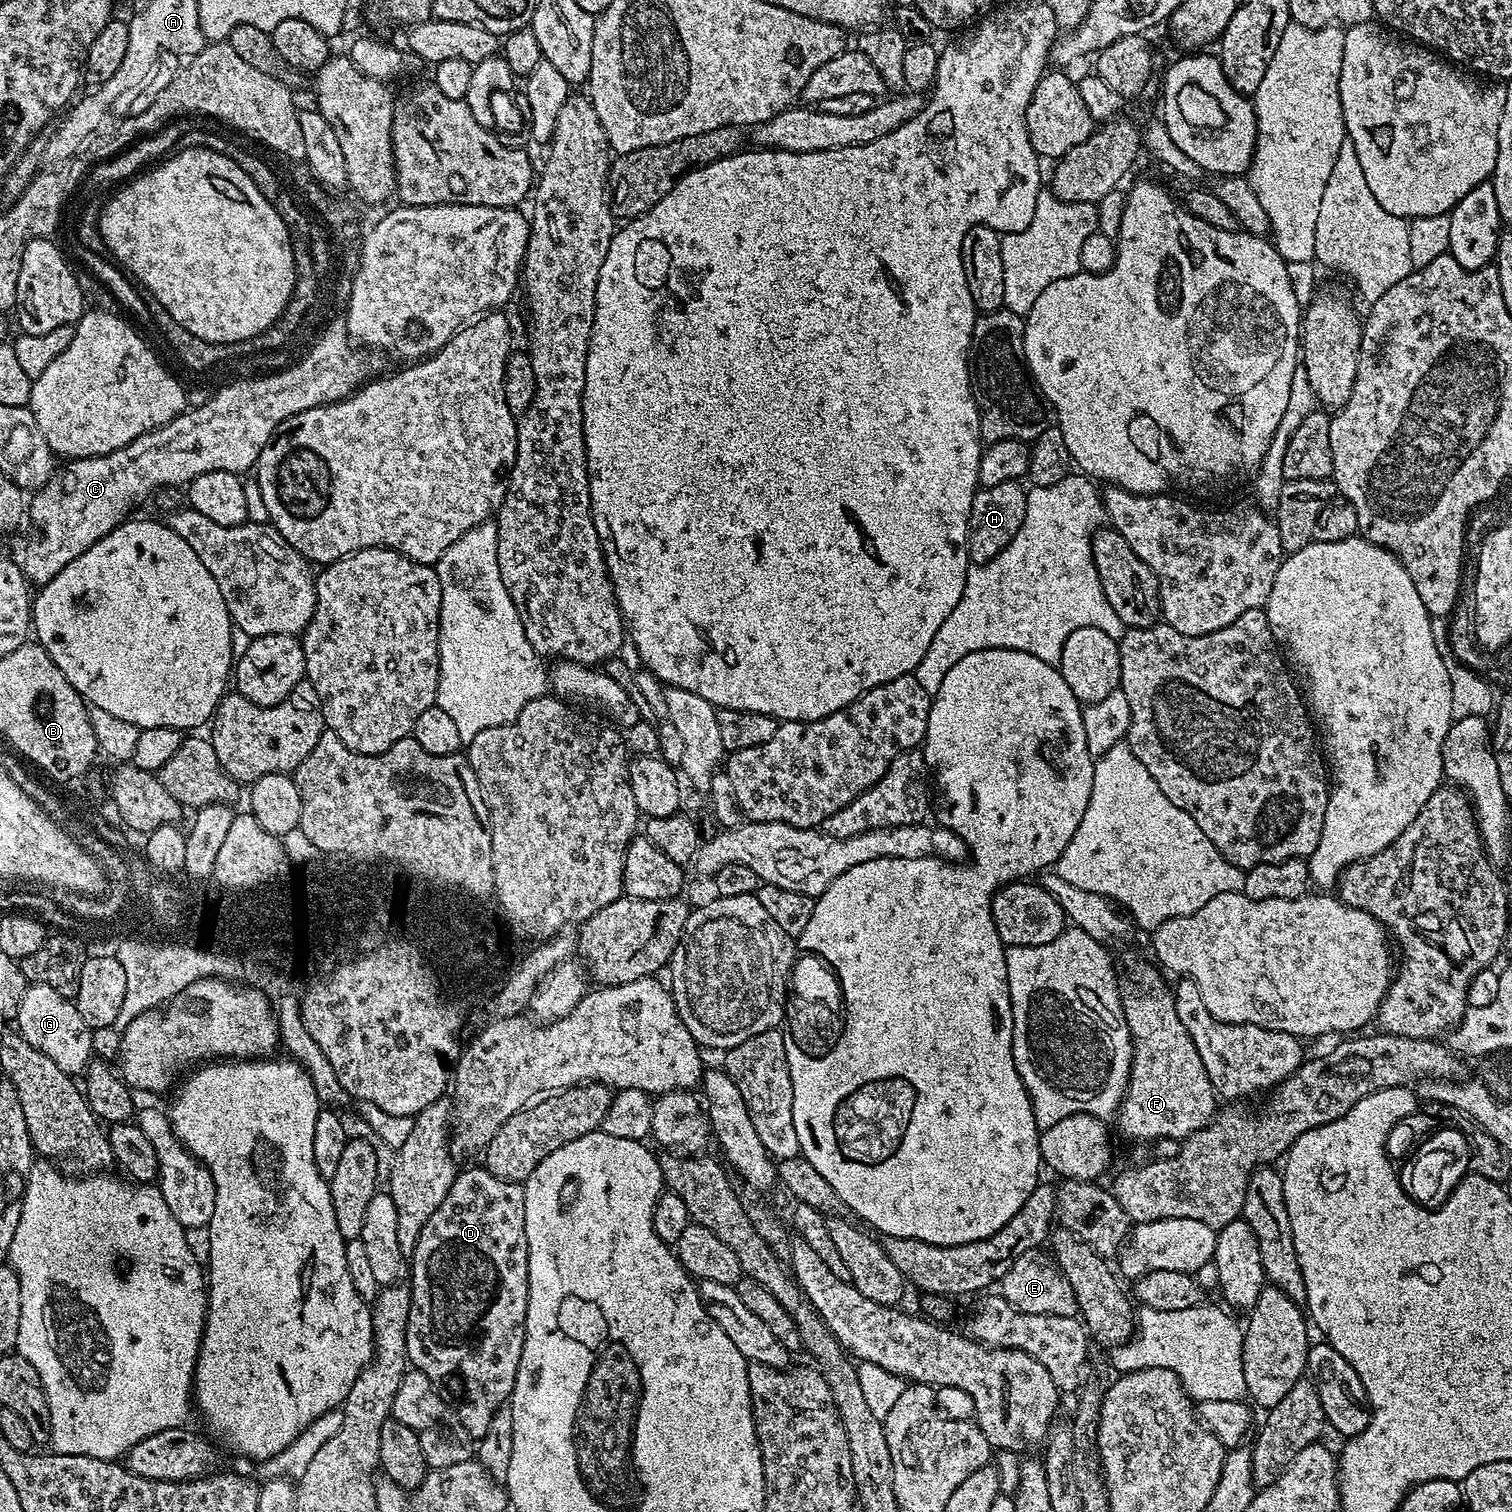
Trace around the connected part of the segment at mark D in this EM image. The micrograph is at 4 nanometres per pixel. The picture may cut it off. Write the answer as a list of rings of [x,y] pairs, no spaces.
[[[483,1166],[468,1168],[465,1172],[464,1169],[457,1171],[446,1198],[442,1198],[442,1206],[438,1206],[438,1210],[430,1214],[430,1222],[422,1226],[422,1234],[418,1234],[416,1249],[410,1253],[410,1287],[412,1301],[410,1302],[410,1318],[406,1322],[406,1350],[409,1365],[415,1371],[426,1374],[426,1378],[430,1378],[430,1382],[434,1382],[434,1386],[451,1401],[469,1436],[473,1438],[484,1436],[490,1426],[490,1418],[494,1418],[494,1414],[509,1403],[522,1358],[524,1323],[528,1305],[528,1243],[526,1242],[526,1202],[523,1183],[498,1178],[490,1174]]]

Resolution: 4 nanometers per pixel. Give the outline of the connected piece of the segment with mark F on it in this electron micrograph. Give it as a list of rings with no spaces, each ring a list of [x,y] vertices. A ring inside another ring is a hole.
[[[1130,961],[1128,984],[1126,980],[1122,988],[1124,1020],[1132,1041],[1132,1069],[1118,1121],[1121,1134],[1128,1140],[1155,1142],[1170,1138],[1182,1142],[1210,1123],[1218,1111],[1218,1097],[1202,1058],[1198,1058],[1198,1046],[1194,1046],[1178,1018],[1173,989],[1164,981],[1165,973],[1152,964]]]

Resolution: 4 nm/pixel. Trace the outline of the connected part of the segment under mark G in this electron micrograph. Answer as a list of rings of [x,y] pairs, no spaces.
[[[29,983],[28,989],[22,994],[22,1002],[14,1017],[15,1027],[21,1036],[34,1046],[34,1050],[42,1050],[58,1070],[69,1074],[80,1074],[87,1069],[93,1059],[93,1029],[82,1022],[82,1014],[78,1014],[75,1003],[69,997],[58,994],[58,990],[50,990],[45,984]]]

